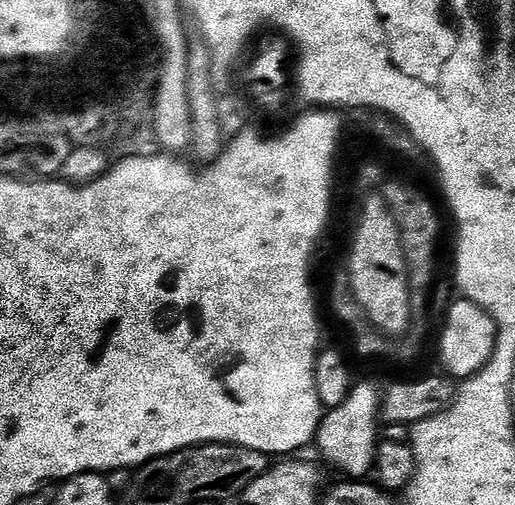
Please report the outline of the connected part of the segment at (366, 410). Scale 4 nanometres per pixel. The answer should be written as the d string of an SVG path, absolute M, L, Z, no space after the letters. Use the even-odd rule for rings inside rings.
M368 381L361 385L359 382L353 384L346 403L338 403L338 407L328 409L320 418L315 448L320 448L321 455L345 478L364 479L373 472L378 442L382 437L381 400L380 389L376 390Z

